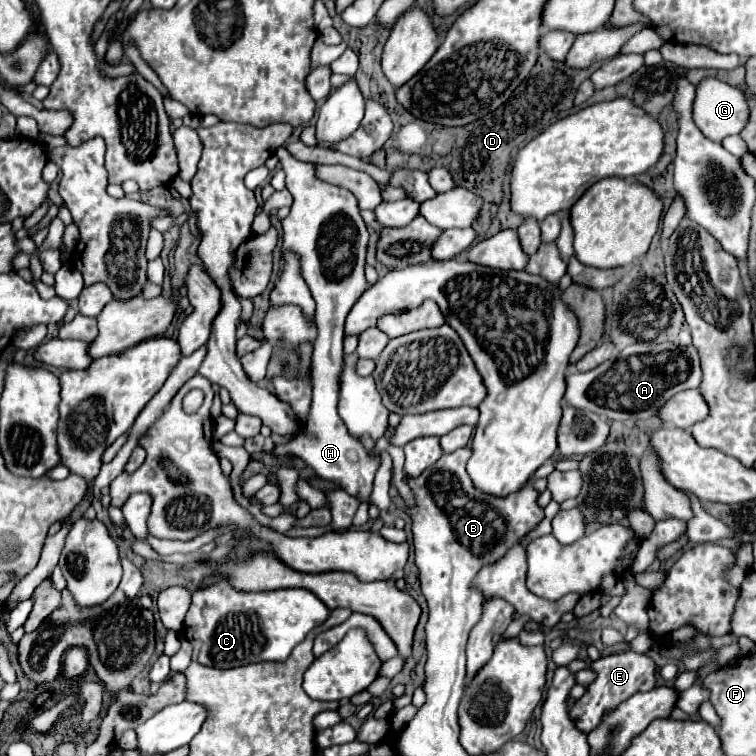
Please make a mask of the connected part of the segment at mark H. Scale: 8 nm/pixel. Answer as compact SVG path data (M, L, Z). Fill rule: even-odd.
M278 148L276 156L286 172L286 190L292 194L294 204L288 218L282 220L282 252L294 252L300 258L302 278L308 284L312 298L316 300L314 320L318 324L318 340L312 352L312 406L304 436L284 440L276 436L273 457L294 454L314 472L332 484L338 484L344 492L368 504L370 518L378 518L380 510L370 504L374 474L380 466L378 452L368 454L362 444L350 436L342 418L338 416L338 378L342 372L342 340L344 322L356 300L366 290L364 256L368 246L368 228L360 216L356 196L342 186L334 186L316 176L316 164L296 160L286 148Z

